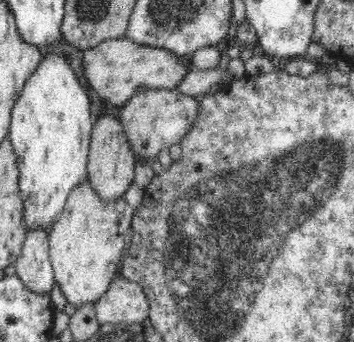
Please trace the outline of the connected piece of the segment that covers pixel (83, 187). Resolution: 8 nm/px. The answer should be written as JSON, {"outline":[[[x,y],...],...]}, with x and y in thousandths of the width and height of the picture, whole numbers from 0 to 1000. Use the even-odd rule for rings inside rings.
{"outline":[[[246,523],[226,529],[220,544],[201,556],[186,602],[164,629],[164,643],[153,649],[144,681],[138,684],[138,751],[150,769],[150,798],[169,845],[181,854],[192,886],[206,889],[218,906],[237,889],[271,889],[308,830],[339,804],[339,766],[350,749],[350,687],[367,667],[367,649],[376,643],[379,614],[356,591],[353,579],[331,579],[297,591],[263,538]]]}

